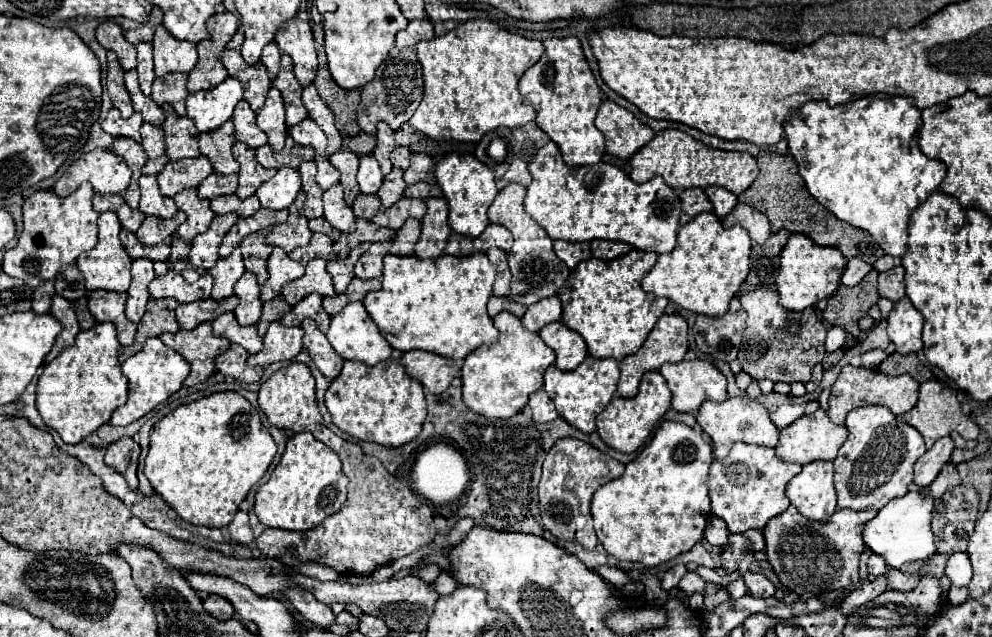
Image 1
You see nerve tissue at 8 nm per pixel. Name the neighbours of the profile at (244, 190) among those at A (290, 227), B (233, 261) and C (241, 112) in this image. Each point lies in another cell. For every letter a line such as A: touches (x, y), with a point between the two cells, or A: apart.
A: apart
B: apart
C: touches (246, 144)

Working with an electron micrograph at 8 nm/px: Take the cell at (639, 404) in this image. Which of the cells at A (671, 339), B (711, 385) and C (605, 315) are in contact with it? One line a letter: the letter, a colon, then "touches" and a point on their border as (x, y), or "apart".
A: touches (638, 386)
B: touches (667, 386)
C: apart

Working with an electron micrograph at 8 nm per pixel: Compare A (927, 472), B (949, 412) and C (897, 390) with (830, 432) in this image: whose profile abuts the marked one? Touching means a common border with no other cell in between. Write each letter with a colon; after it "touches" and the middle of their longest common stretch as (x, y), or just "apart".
A: apart
B: apart
C: touches (832, 420)

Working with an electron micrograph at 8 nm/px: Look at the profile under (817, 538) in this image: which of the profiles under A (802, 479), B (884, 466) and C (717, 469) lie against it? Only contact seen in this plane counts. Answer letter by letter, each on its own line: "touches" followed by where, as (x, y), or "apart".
A: touches (810, 518)
B: touches (858, 510)
C: touches (775, 516)

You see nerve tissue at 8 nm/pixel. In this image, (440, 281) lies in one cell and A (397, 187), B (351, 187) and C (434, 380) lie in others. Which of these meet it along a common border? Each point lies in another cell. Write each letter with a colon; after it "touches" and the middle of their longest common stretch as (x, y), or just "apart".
A: apart
B: apart
C: touches (433, 352)

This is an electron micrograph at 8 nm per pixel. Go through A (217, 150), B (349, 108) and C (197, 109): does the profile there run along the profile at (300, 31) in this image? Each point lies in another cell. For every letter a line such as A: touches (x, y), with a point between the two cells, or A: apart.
A: apart
B: touches (316, 69)
C: apart

